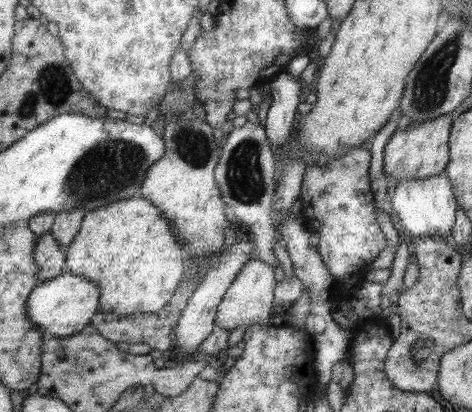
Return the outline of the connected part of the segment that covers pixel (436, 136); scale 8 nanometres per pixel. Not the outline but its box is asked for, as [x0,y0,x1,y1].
[382,115,452,180]

